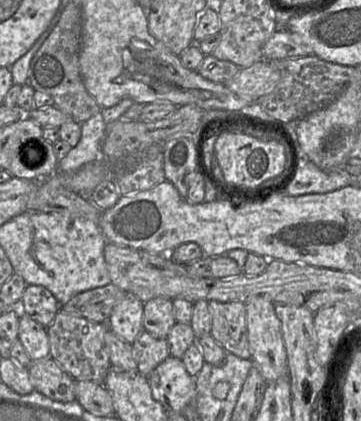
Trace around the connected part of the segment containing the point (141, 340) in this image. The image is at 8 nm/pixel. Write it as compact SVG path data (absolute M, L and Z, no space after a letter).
M145 329L131 346L137 362L137 371L146 378L161 362L170 357L167 341L154 337Z

